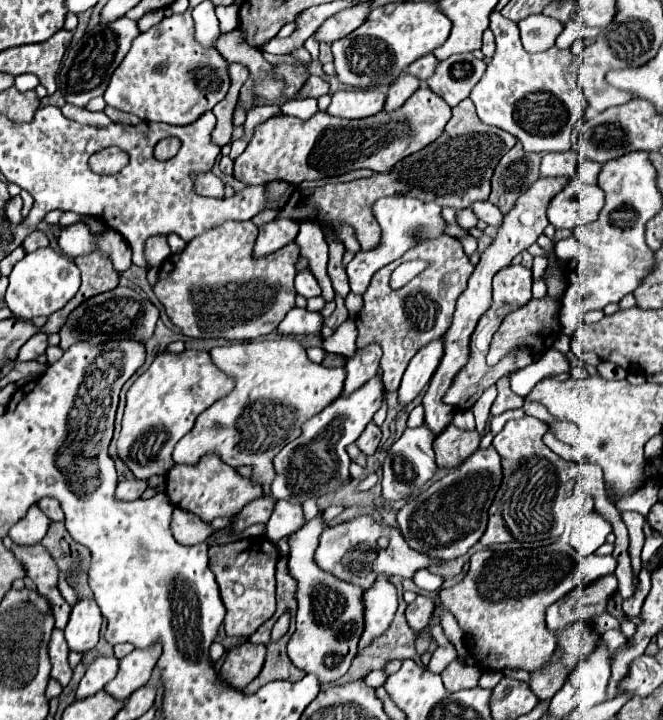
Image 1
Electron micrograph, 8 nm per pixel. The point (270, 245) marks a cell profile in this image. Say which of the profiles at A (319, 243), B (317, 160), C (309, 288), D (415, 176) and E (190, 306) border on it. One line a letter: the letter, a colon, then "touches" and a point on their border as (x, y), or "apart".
A: touches (298, 232)
B: apart
C: apart
D: touches (290, 218)
E: touches (269, 253)

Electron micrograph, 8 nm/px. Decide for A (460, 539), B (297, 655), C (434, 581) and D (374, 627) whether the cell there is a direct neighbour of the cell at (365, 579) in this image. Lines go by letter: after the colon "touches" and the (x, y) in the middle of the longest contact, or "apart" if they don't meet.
A: touches (413, 549)
B: touches (330, 572)
C: touches (417, 571)
D: touches (375, 580)

